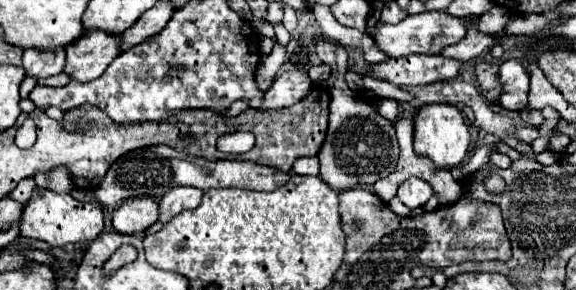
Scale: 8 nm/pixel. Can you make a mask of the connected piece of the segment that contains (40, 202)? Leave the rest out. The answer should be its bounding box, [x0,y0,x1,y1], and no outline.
[20,189,104,247]

